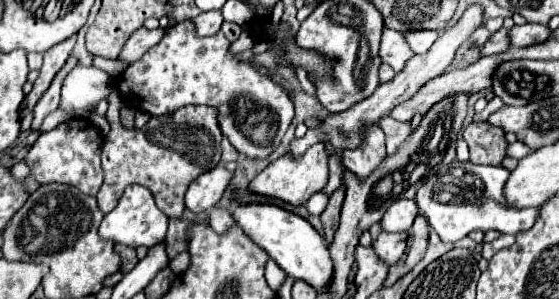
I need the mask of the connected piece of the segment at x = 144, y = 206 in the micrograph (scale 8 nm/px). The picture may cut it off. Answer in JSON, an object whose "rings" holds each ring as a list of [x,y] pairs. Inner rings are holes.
{"rings":[[[129,186],[125,190],[125,194],[121,196],[117,208],[111,210],[109,214],[105,214],[105,218],[101,222],[101,228],[99,228],[99,236],[105,238],[105,240],[115,240],[115,242],[121,242],[121,244],[129,244],[133,248],[137,248],[137,246],[153,248],[153,246],[157,246],[165,240],[167,220],[169,218],[155,206],[153,194],[147,188]]]}

